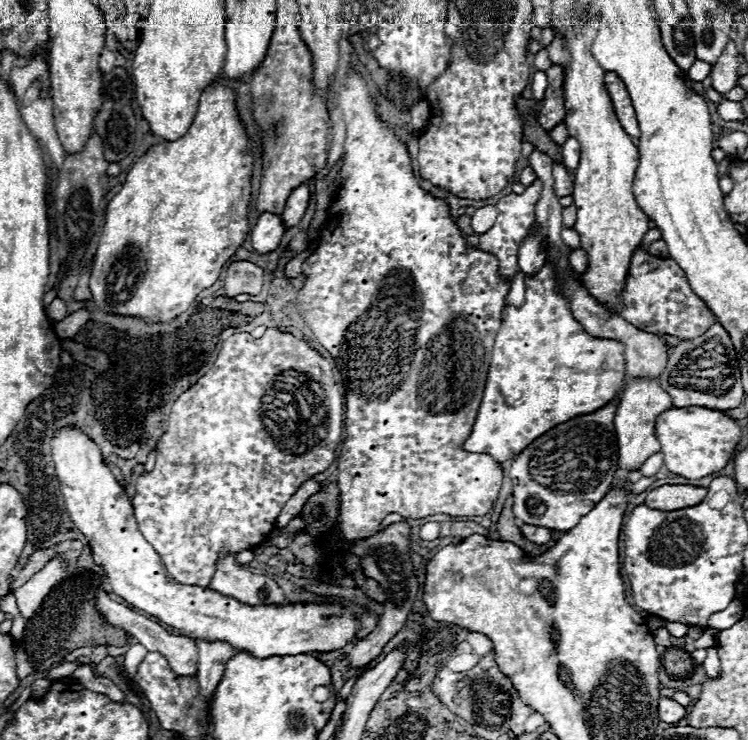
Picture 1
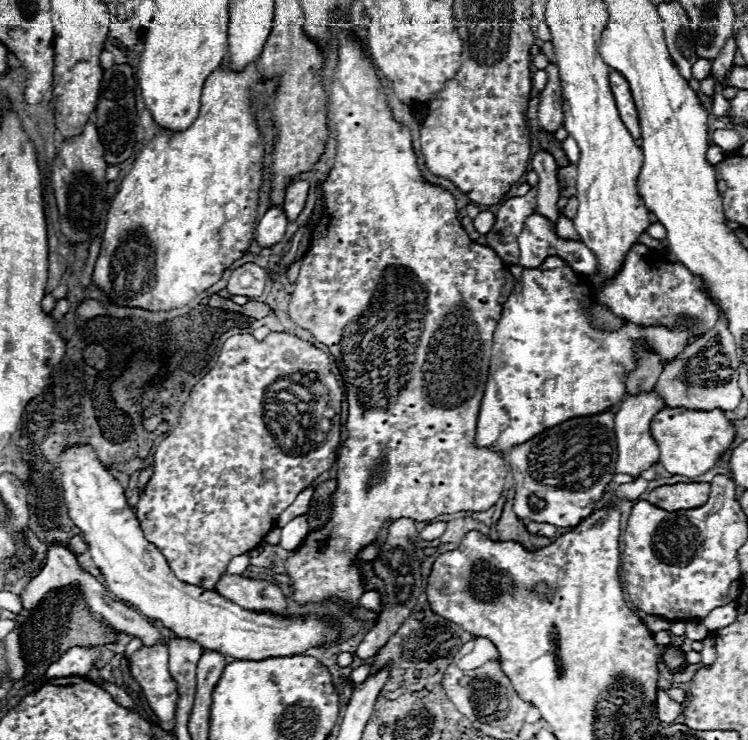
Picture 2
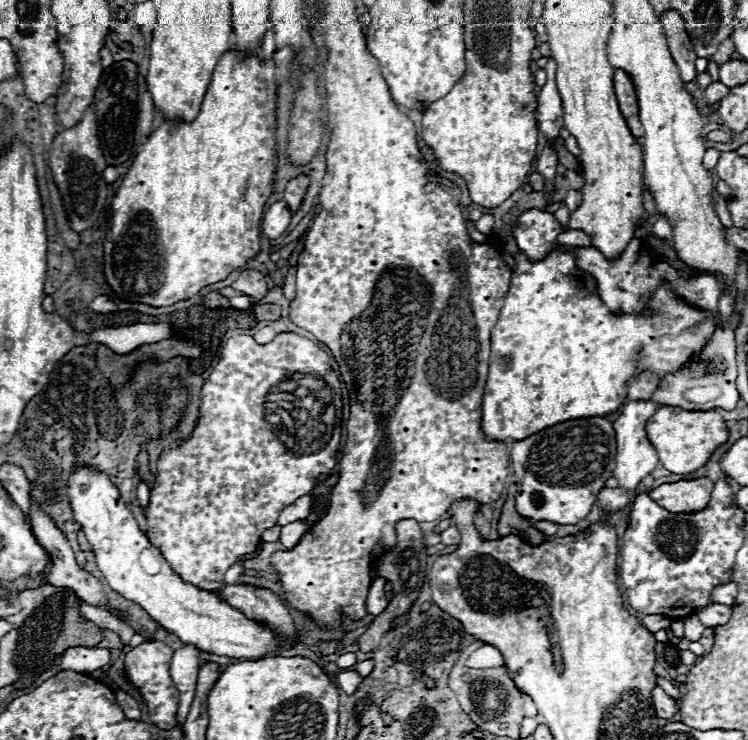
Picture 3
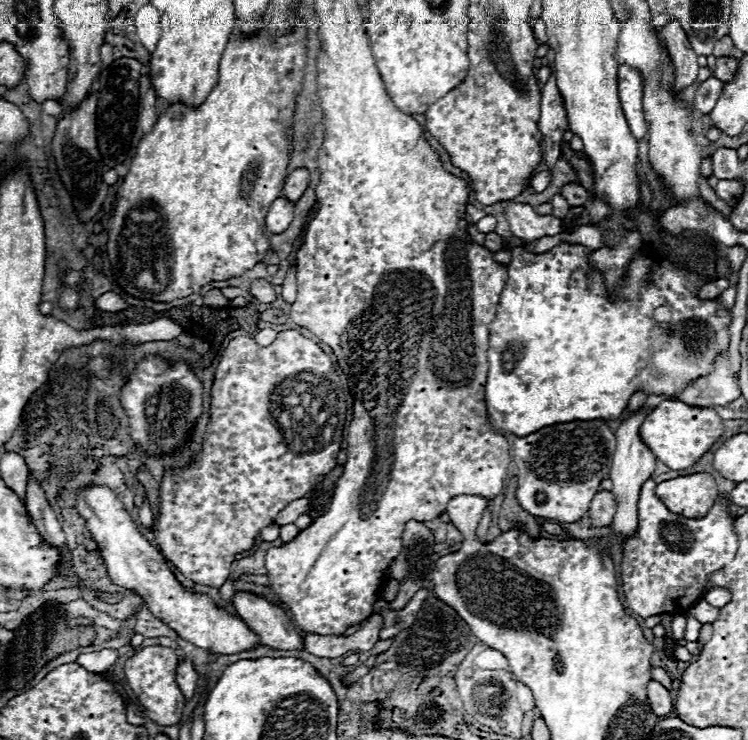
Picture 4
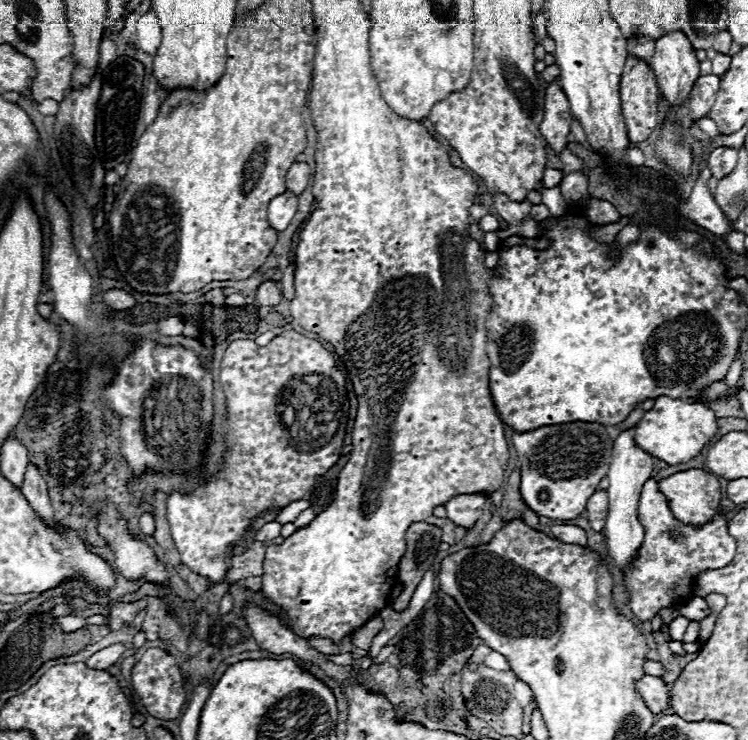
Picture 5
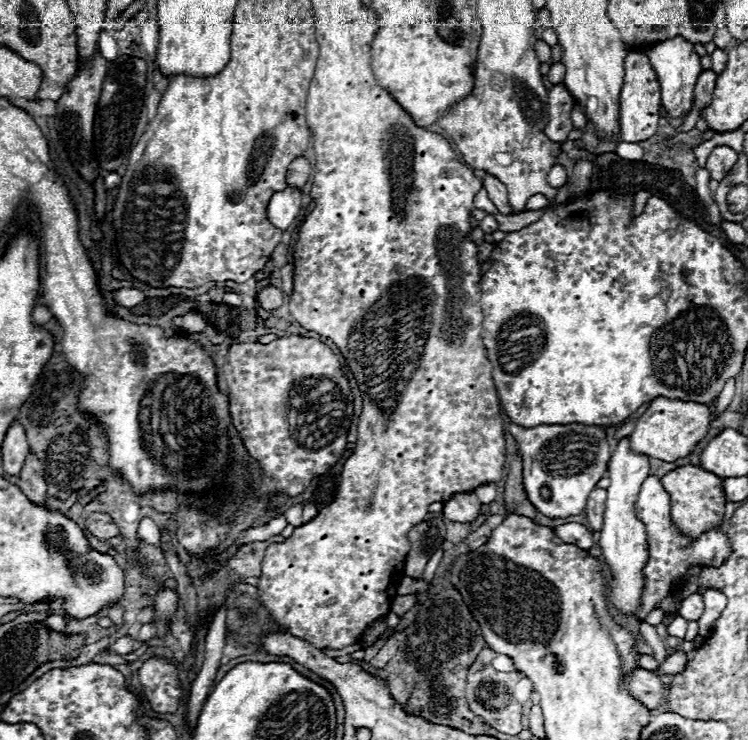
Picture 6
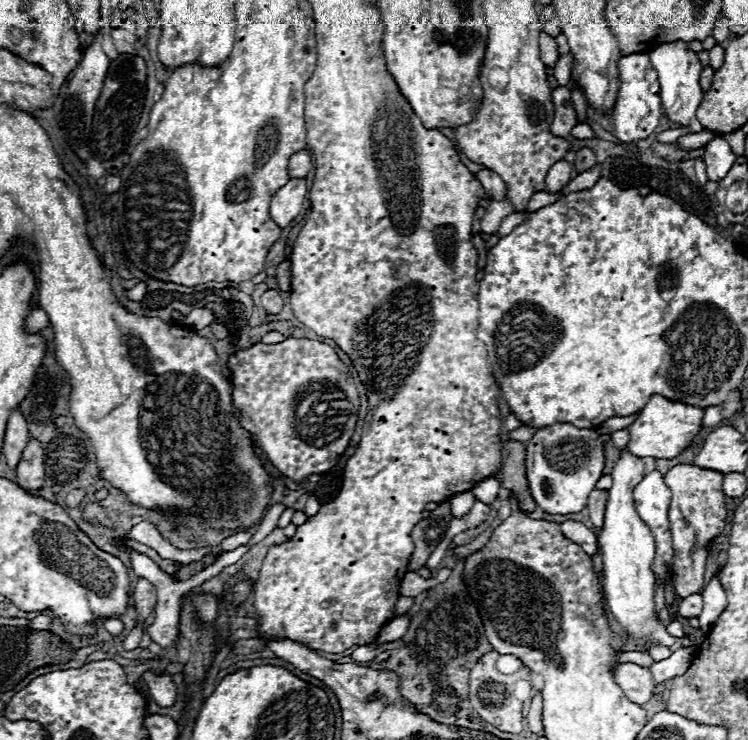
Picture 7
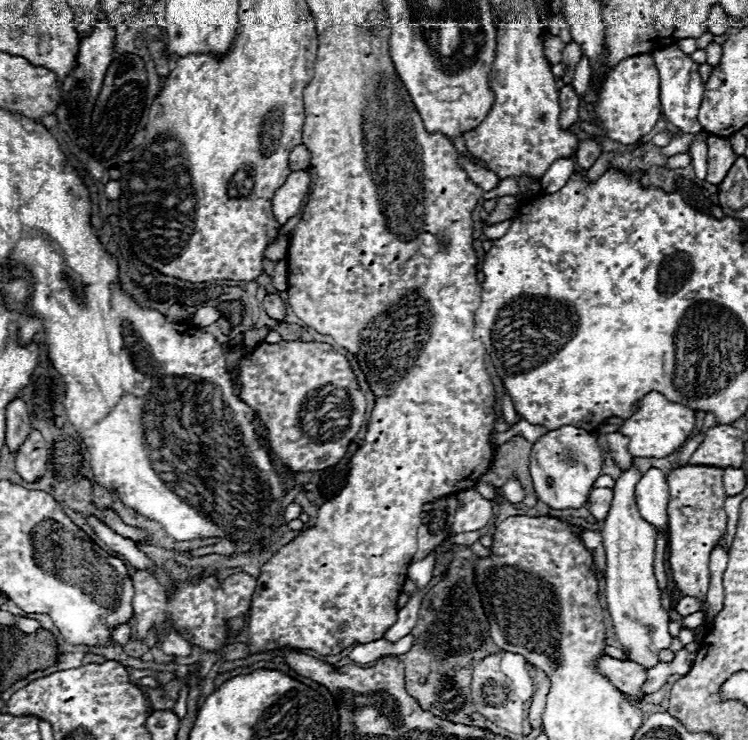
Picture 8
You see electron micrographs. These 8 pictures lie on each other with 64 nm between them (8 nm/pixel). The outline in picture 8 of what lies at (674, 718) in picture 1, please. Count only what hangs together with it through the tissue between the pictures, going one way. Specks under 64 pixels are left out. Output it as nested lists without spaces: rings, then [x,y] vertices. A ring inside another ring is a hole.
[[[604,656],[598,660],[598,670],[624,694],[632,696],[634,700],[642,700],[642,686],[646,682],[646,668],[640,664],[634,664],[630,660],[616,660],[610,656]]]

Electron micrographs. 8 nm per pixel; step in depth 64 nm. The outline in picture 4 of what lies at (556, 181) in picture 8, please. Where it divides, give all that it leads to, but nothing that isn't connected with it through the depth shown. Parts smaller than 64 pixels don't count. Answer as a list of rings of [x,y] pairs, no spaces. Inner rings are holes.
[[[538,172],[538,174],[532,178],[530,186],[532,186],[536,192],[542,192],[542,190],[550,184],[550,180],[552,180],[552,174],[550,174],[550,172]]]

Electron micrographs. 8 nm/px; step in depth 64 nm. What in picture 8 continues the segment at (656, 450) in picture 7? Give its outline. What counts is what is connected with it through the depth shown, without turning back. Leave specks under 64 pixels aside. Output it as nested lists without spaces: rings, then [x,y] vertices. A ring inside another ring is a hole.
[[[650,392],[640,404],[634,416],[630,416],[622,426],[620,432],[630,438],[628,450],[636,458],[664,458],[672,452],[680,450],[682,444],[690,438],[692,430],[696,426],[696,412],[692,408],[686,408],[682,404],[666,400],[658,392]]]

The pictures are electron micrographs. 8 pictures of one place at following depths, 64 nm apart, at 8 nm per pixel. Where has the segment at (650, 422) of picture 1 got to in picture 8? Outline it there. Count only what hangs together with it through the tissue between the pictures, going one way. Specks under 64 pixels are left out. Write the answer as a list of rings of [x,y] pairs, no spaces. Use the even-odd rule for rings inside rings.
[[[636,462],[628,470],[622,470],[614,482],[614,500],[610,512],[604,520],[602,544],[606,552],[606,570],[604,570],[604,596],[606,608],[614,622],[614,632],[620,644],[630,652],[630,660],[652,668],[660,660],[656,658],[660,650],[670,648],[672,636],[668,634],[668,614],[660,606],[660,592],[654,578],[654,552],[656,552],[656,530],[648,524],[634,502],[634,486],[642,478]]]

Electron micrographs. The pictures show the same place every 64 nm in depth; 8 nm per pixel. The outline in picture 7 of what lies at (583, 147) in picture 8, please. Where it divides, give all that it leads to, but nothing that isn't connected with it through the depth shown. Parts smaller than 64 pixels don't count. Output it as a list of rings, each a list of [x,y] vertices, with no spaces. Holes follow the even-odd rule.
[[[582,148],[582,150],[576,154],[574,172],[576,172],[576,174],[588,172],[594,164],[596,164],[596,156],[594,156],[594,152],[592,152],[592,150],[588,150],[588,148]]]

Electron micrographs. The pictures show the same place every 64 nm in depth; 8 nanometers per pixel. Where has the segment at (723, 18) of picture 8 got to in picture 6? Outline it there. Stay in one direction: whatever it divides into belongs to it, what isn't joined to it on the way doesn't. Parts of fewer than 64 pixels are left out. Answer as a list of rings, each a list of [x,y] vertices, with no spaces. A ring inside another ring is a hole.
[[[722,24],[722,26],[718,28],[718,32],[714,34],[714,44],[716,44],[716,48],[720,48],[720,50],[728,50],[730,40],[732,40],[732,36],[730,36],[728,28]]]

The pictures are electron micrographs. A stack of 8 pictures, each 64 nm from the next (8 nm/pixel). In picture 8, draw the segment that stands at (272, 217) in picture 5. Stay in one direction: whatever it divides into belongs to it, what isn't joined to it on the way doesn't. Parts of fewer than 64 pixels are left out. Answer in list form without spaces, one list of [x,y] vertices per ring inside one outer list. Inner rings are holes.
[[[292,172],[288,180],[278,188],[272,200],[272,212],[278,224],[286,224],[294,214],[298,214],[302,200],[310,190],[310,174],[308,172]]]

